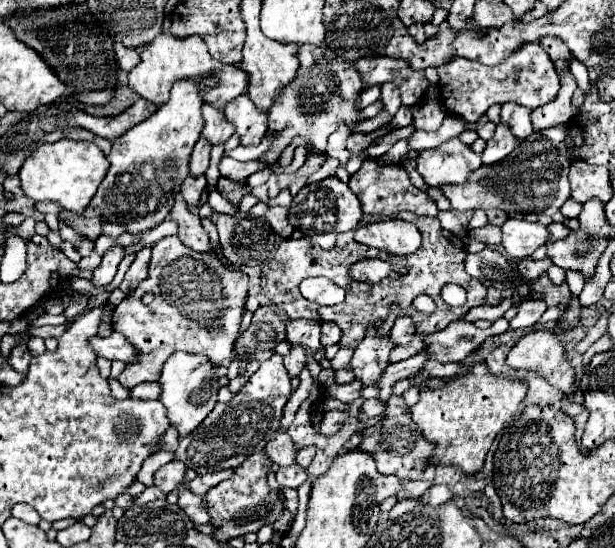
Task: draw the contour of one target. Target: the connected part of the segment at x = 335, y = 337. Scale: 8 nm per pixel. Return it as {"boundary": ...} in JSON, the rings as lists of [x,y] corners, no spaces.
{"boundary":[[[322,323],[322,337],[320,343],[322,345],[334,345],[340,341],[340,327],[336,323]]]}

